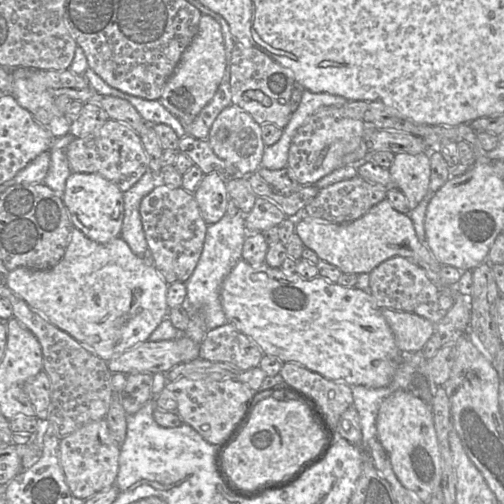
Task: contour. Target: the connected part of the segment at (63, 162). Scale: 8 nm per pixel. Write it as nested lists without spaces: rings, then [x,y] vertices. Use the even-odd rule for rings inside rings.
[[[67,133],[53,139],[50,148],[50,165],[43,183],[61,199],[65,192],[66,180],[72,173],[66,156],[66,148],[74,138],[72,134]]]

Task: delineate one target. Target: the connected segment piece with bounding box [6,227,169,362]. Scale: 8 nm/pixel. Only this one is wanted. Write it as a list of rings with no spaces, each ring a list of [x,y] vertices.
[[[73,227],[66,252],[56,266],[49,270],[16,268],[6,276],[6,285],[50,323],[67,332],[106,362],[147,341],[169,311],[169,284],[160,276],[155,266],[147,265],[121,237],[108,243],[98,243],[86,237],[76,227]]]

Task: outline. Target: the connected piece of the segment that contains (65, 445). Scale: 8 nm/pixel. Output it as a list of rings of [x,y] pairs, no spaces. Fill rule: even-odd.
[[[105,418],[90,422],[60,439],[60,466],[76,503],[108,490],[115,484],[119,454],[120,446],[111,437]]]

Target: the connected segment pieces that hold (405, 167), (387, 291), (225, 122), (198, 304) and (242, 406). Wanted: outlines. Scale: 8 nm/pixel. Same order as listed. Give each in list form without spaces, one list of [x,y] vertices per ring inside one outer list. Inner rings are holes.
[[[429,152],[396,153],[388,169],[396,187],[405,195],[410,210],[415,209],[429,191]]]
[[[400,256],[389,258],[379,264],[369,275],[371,295],[379,309],[414,313],[434,325],[439,323],[446,313],[439,306],[440,289],[430,281],[423,268],[407,258]]]
[[[231,104],[224,108],[215,118],[207,137],[214,153],[227,164],[233,165],[241,176],[249,176],[261,167],[265,145],[261,135],[261,125],[245,110]],[[220,128],[228,130],[225,140],[217,138],[217,131]]]
[[[242,212],[235,216],[225,214],[218,222],[207,227],[202,254],[194,272],[185,282],[187,291],[185,310],[189,317],[195,313],[202,313],[208,330],[228,323],[220,299],[221,286],[233,267],[242,259],[247,235],[245,215]]]
[[[181,378],[168,382],[166,389],[173,393],[177,401],[176,412],[182,423],[191,426],[212,445],[220,442],[239,420],[256,391],[237,379],[211,378]]]

